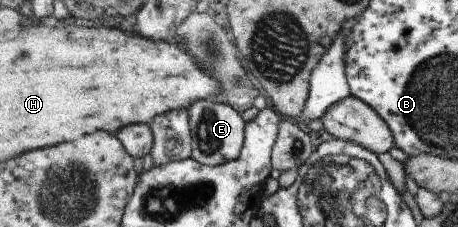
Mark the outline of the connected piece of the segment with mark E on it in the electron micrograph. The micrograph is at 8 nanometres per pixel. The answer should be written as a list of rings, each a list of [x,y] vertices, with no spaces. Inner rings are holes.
[[[212,98],[197,101],[188,111],[192,130],[191,145],[194,148],[191,158],[204,165],[215,166],[237,160],[241,156],[248,126],[241,111],[230,104],[215,102]]]

